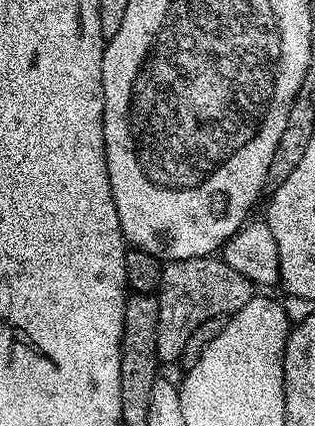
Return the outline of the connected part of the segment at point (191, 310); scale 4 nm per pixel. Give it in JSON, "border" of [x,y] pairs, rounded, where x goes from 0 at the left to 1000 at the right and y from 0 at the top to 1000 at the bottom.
{"border":[[[698,603],[556,608],[527,615],[511,636],[511,669],[492,690],[505,707],[498,838],[514,854],[559,854],[571,845],[606,782],[619,782],[644,754],[698,739],[743,739],[810,688],[810,667],[771,650],[771,641],[746,641],[746,631]]]}

